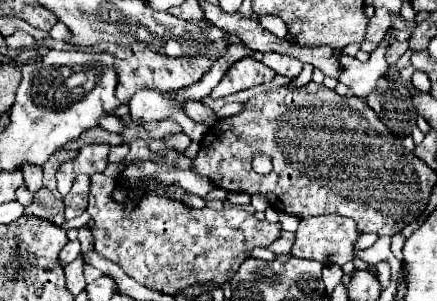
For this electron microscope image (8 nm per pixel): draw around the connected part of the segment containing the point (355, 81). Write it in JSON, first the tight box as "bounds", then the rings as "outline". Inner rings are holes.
{"bounds":[337,40,389,98],"outline":[[[387,40],[379,42],[379,46],[371,52],[369,62],[359,62],[357,58],[345,56],[337,50],[337,56],[343,64],[339,82],[343,82],[353,96],[361,96],[361,98],[369,96],[375,90],[379,78],[387,74],[387,70],[389,70],[389,64],[385,62],[387,46],[389,46]]]}

